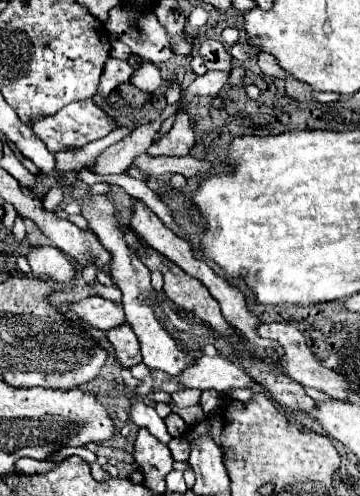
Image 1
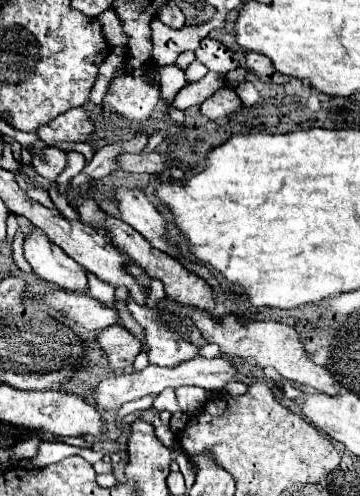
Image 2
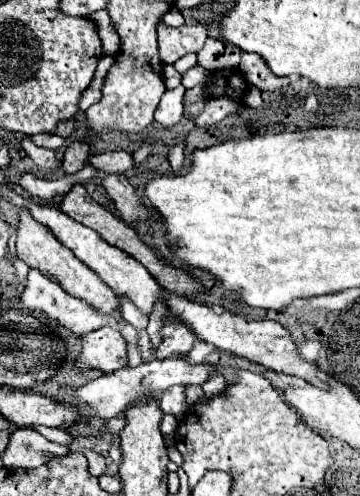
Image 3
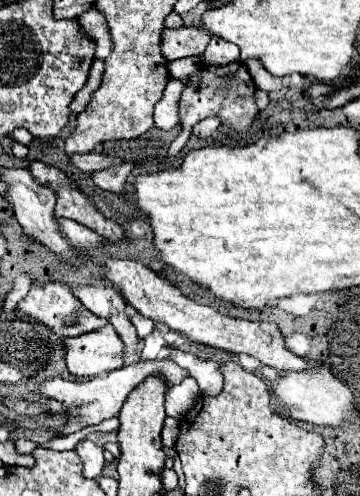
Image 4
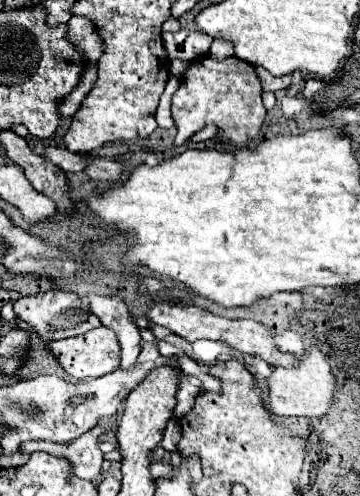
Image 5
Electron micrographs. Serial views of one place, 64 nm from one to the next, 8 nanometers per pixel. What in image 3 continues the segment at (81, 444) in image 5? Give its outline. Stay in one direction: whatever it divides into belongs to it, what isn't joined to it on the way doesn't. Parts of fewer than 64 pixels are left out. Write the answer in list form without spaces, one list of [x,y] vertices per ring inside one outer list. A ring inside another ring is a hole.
[[[88,450],[86,452],[86,458],[88,458],[88,464],[90,464],[90,472],[94,476],[102,476],[106,472],[106,462],[104,462],[104,456],[100,456],[98,452],[94,450]]]

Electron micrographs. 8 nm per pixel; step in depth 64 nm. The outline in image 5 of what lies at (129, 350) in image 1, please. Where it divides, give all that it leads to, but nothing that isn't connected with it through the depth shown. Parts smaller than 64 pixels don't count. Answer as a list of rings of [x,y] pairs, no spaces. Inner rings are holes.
[[[106,326],[94,328],[78,338],[54,340],[50,342],[50,350],[76,380],[98,378],[120,366],[118,338]]]

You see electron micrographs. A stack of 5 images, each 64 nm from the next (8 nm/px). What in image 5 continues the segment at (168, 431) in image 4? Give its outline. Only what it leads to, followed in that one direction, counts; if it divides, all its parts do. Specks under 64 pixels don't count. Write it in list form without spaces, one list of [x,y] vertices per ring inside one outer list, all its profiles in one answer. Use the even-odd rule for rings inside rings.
[[[170,418],[170,420],[168,420],[168,426],[166,426],[166,430],[164,430],[164,438],[162,438],[164,450],[176,452],[176,444],[178,444],[178,440],[180,440],[178,434],[180,434],[180,426],[178,426],[176,418]]]

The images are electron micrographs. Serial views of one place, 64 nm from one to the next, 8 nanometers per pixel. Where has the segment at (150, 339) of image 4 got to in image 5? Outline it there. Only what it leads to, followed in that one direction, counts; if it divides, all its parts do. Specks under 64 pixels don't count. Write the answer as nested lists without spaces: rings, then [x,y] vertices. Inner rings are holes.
[[[146,342],[138,356],[138,362],[148,362],[161,357],[158,345],[154,342]]]

